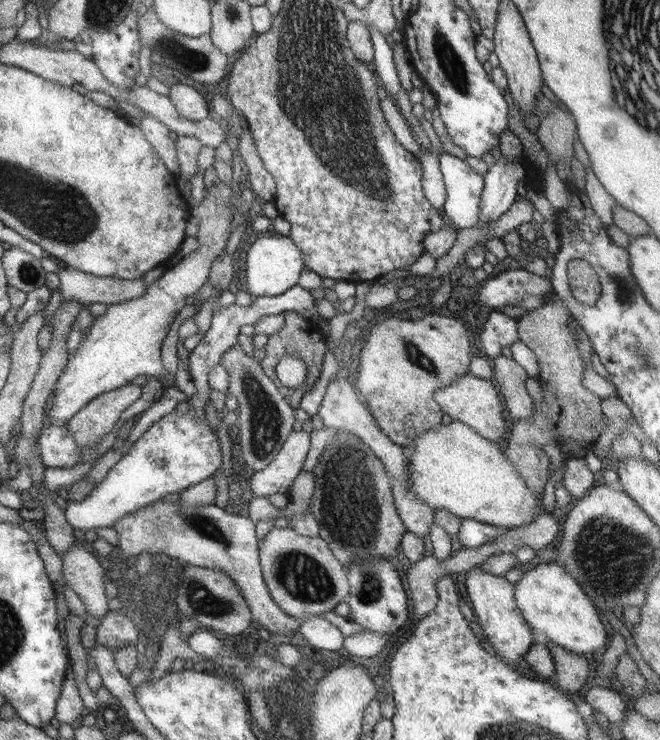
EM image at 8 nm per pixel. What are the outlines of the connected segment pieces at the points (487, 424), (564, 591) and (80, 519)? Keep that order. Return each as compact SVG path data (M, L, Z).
M466 374L460 377L456 383L434 392L433 397L443 412L453 420L458 420L462 424L468 425L486 440L500 445L505 443L510 428L506 427L502 402L500 401L501 396L492 380L481 380L473 375Z
M560 562L545 565L534 563L525 568L522 579L514 586L517 607L531 626L537 641L554 643L581 655L600 650L606 644L609 628L605 620Z
M191 407L186 415L176 415L172 411L162 417L136 440L127 454L84 500L68 501L63 511L74 529L86 532L110 528L129 513L153 504L166 494L180 493L190 485L212 478L223 463L220 440L212 433L207 420L197 418Z

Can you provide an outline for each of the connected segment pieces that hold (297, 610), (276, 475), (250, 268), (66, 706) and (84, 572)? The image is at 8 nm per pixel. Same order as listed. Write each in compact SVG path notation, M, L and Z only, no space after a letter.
M274 527L261 538L258 550L270 596L288 616L304 619L334 611L351 593L346 568L336 560L328 543L320 538L304 537L290 527Z
M292 431L282 450L264 470L256 471L250 478L254 497L269 497L276 492L287 494L295 478L303 471L311 446L311 436L306 431Z
M286 235L258 236L247 252L246 260L248 292L254 299L283 295L289 288L297 284L306 267L300 247Z
M67 664L63 686L61 688L60 696L58 697L58 700L56 700L55 709L56 712L54 713L54 716L61 724L70 724L78 716L87 711L80 694L78 694L72 665L70 666L70 664Z
M84 543L73 544L63 556L63 576L66 579L66 587L72 589L84 602L86 614L95 616L98 620L102 620L108 610L108 598L106 597L106 580L104 580L104 568L92 554L92 549Z

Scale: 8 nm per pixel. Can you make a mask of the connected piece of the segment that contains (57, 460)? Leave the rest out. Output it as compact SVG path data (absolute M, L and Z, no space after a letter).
M54 424L38 437L41 462L46 467L70 468L78 464L80 447L65 425Z

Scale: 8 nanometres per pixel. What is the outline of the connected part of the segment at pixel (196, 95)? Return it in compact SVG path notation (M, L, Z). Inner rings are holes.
M183 83L172 85L169 97L184 118L200 121L213 115L204 96L192 86Z

